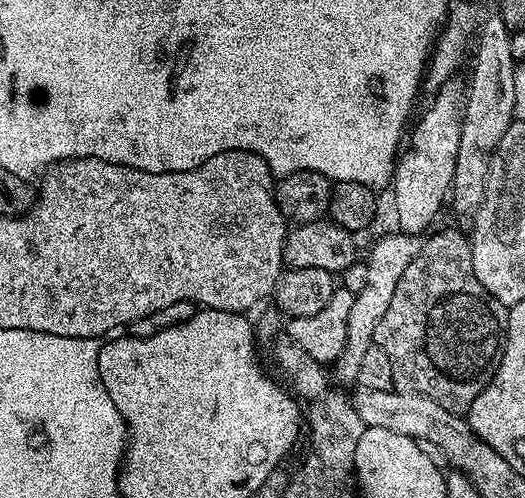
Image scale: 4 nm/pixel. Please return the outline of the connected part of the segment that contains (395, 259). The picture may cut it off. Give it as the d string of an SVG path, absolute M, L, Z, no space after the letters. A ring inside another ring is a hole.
M393 232L386 234L370 250L370 258L365 259L368 268L366 286L352 300L352 309L348 315L348 340L344 344L344 352L340 352L337 362L333 363L332 374L342 382L353 383L358 376L358 366L362 363L364 352L374 345L376 324L384 320L384 312L388 312L388 300L392 300L396 292L396 284L400 276L404 276L404 268L416 260L422 242L415 235Z

